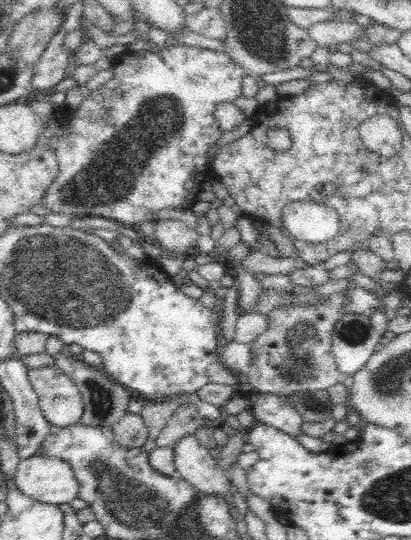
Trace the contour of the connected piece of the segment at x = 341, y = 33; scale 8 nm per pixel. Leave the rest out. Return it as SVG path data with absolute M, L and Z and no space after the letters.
M332 20L320 22L309 27L308 34L316 42L317 47L330 47L340 43L354 41L360 35L365 35L364 27L354 20Z

